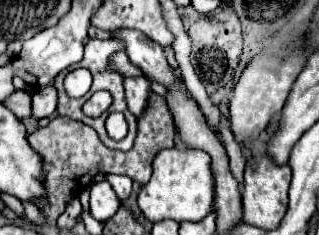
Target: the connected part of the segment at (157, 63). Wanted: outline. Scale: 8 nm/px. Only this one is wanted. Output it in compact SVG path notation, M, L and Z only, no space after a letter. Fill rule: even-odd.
M116 30L112 34L112 38L116 40L122 40L124 46L126 46L126 54L128 58L148 76L148 78L154 78L156 82L168 86L172 82L178 80L176 72L170 68L170 64L166 62L164 58L164 52L162 48L152 42L148 36L144 36L142 32L138 30Z

